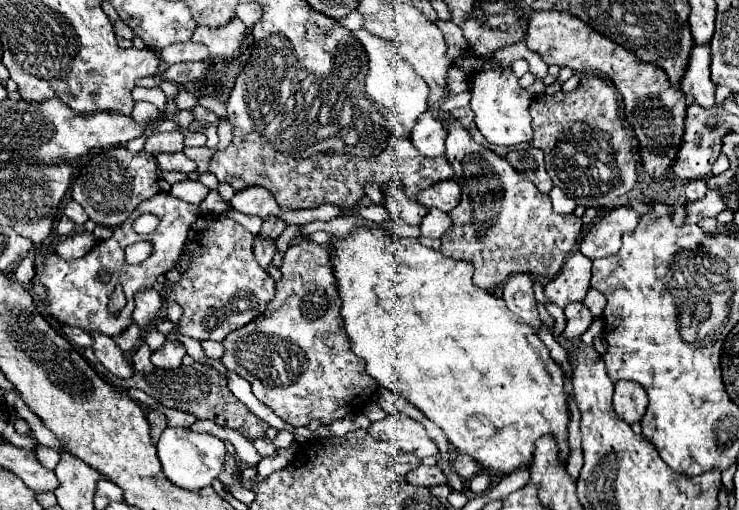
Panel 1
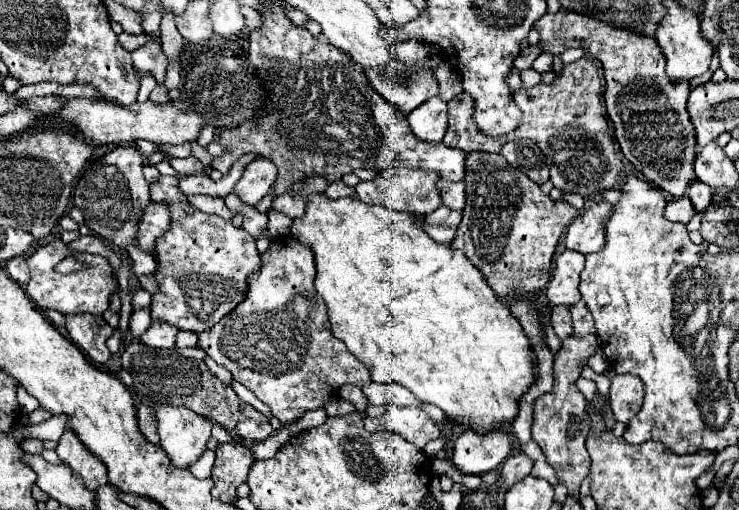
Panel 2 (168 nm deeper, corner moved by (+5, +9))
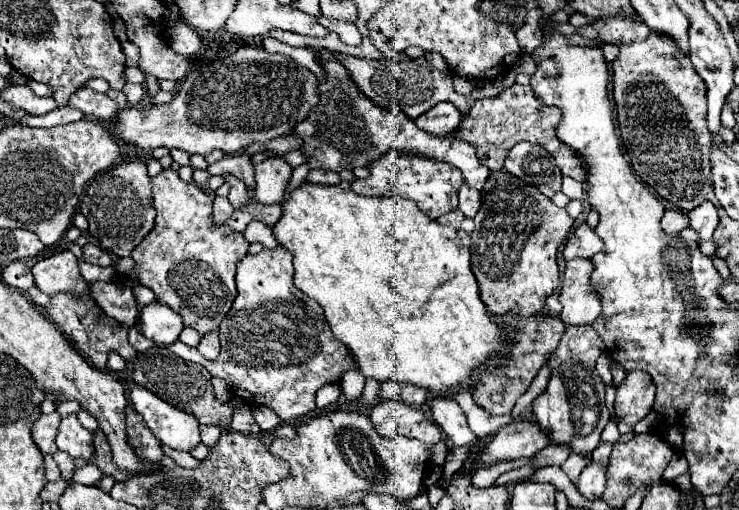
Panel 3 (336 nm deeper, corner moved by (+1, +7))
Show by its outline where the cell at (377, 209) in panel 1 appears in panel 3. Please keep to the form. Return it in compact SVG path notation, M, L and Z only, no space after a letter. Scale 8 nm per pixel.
M270 157L258 163L254 199L262 205L280 203L284 197L284 187L290 179L290 173L292 173L292 167L280 157Z

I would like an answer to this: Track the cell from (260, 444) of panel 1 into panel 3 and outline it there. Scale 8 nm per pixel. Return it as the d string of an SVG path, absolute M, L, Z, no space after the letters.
M240 407L240 409L236 409L230 427L232 427L234 431L246 433L246 435L258 435L258 433L260 433L260 427L256 425L256 421L254 421L254 417L252 417L250 407Z

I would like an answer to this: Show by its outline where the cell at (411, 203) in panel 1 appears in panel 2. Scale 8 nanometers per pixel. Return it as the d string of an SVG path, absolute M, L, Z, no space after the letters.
M390 167L386 171L380 171L372 181L360 181L354 189L356 189L356 195L360 197L360 201L364 201L364 203L382 205L389 209L398 209L398 211L406 211L406 213L424 217L442 205L440 191L436 187L438 179L440 179L440 175L434 171Z

